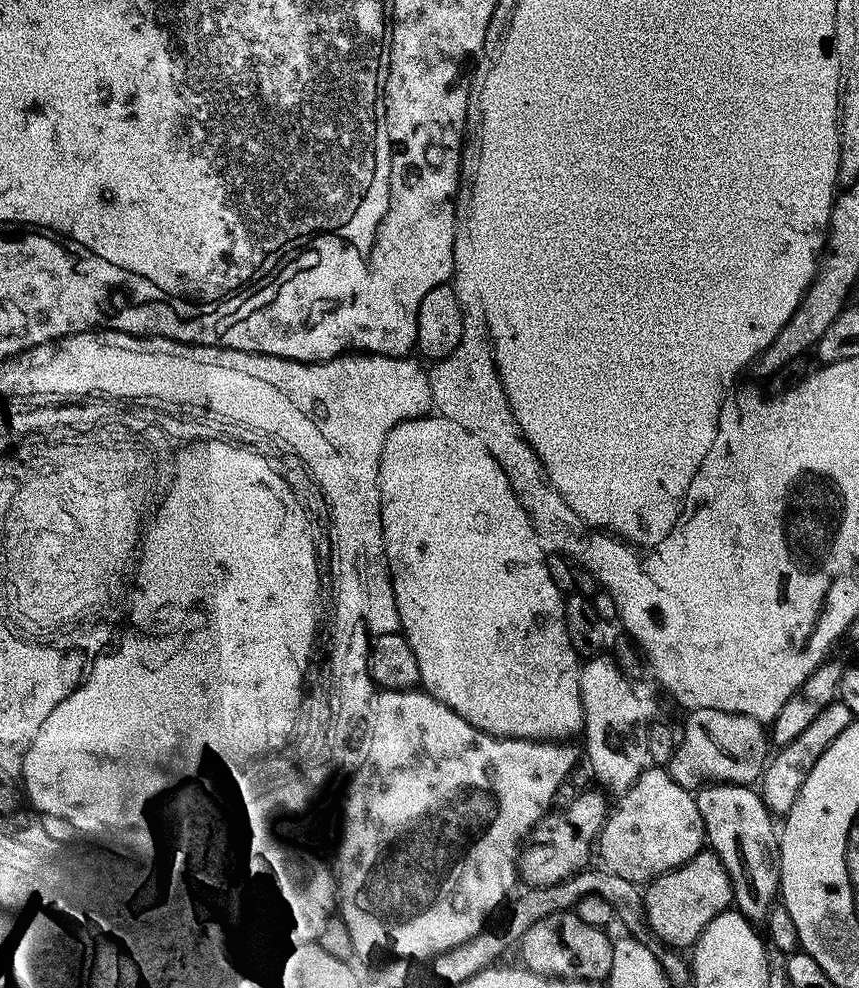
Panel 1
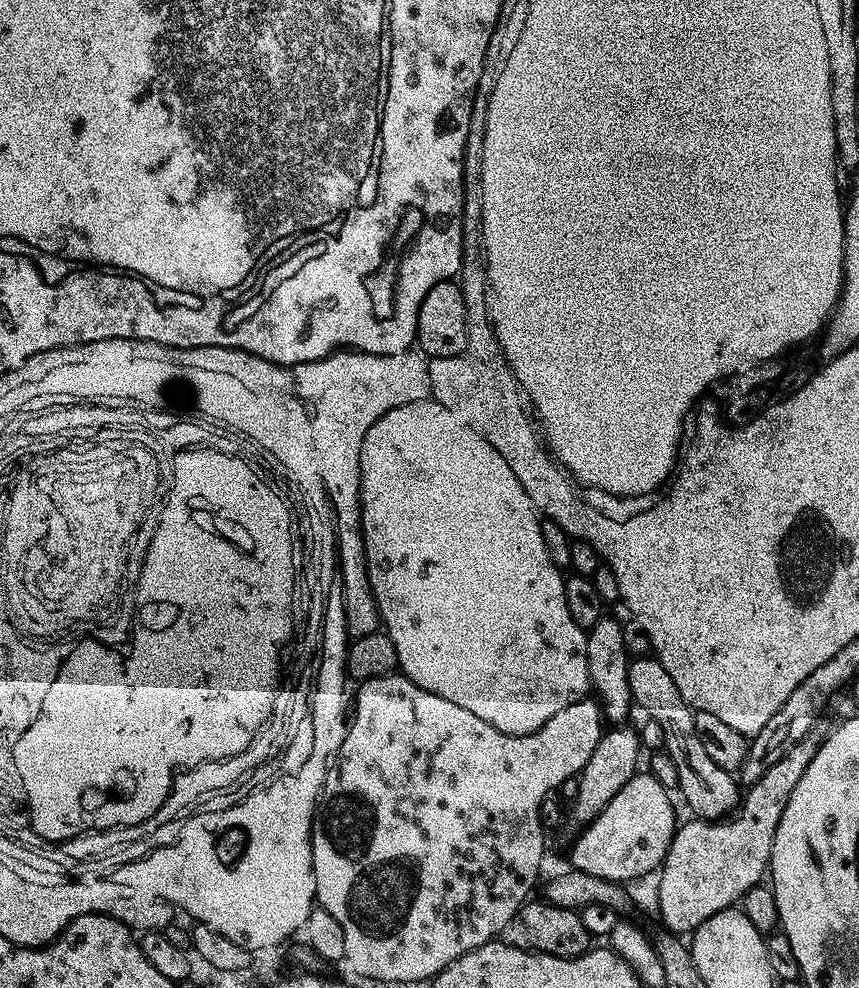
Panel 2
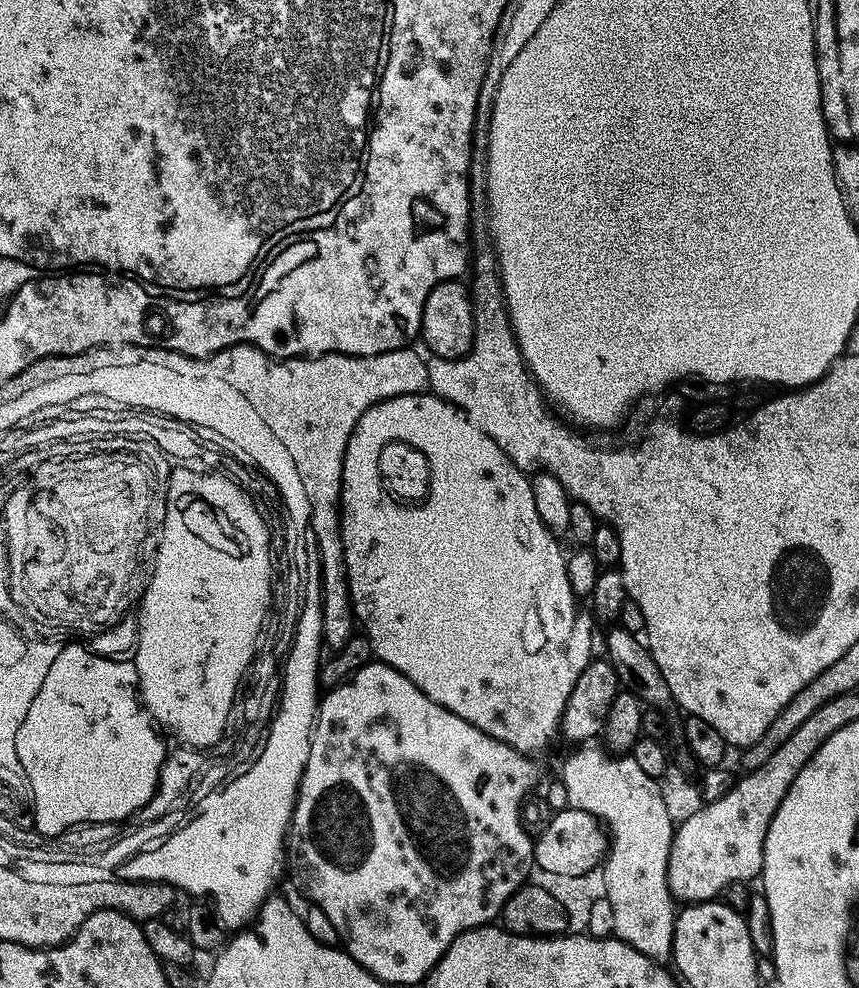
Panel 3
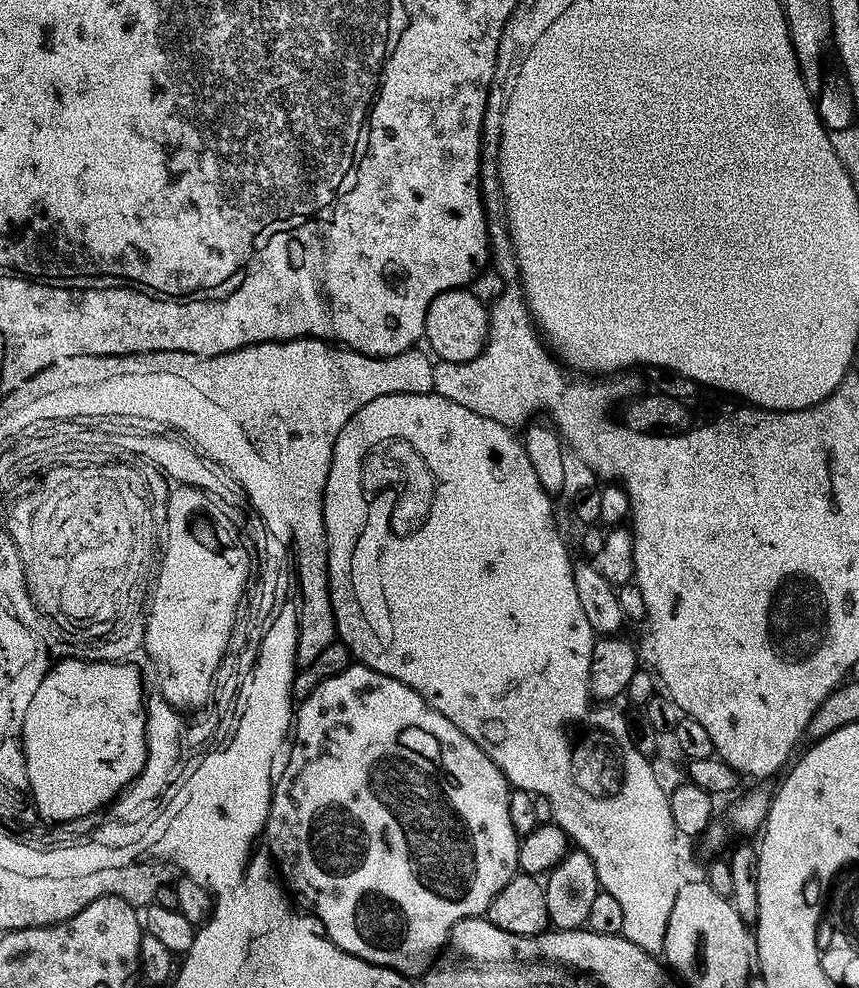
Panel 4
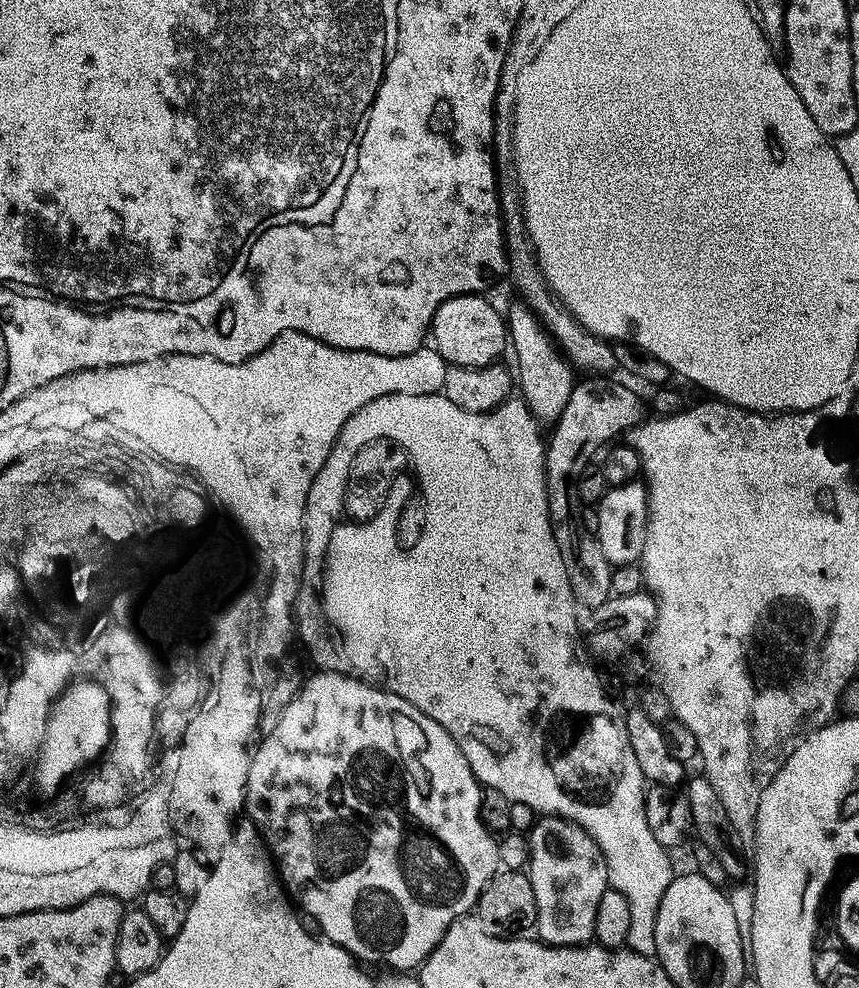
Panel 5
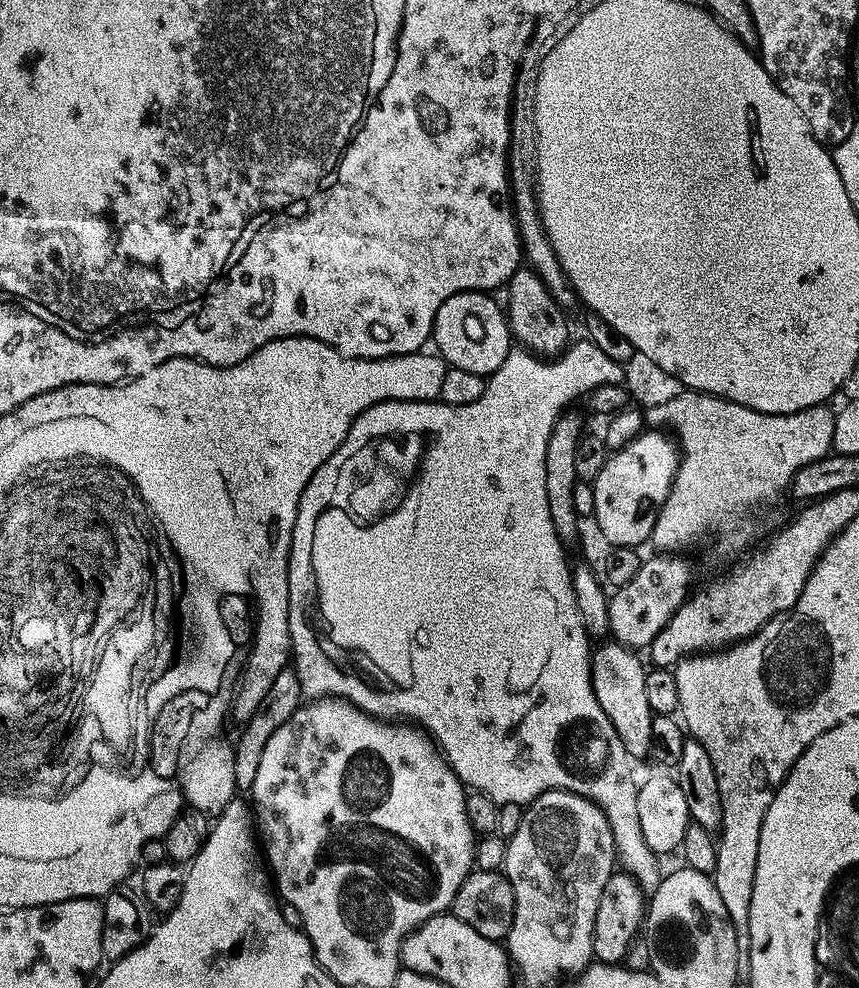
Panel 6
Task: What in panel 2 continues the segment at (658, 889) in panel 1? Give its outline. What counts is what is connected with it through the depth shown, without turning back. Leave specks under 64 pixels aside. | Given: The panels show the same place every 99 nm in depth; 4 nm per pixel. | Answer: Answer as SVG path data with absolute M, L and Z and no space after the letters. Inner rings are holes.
M827 722L816 724L801 744L796 744L778 762L778 766L773 766L766 773L766 778L762 778L760 784L755 784L752 788L747 789L740 807L736 809L731 818L715 822L692 818L677 831L672 848L659 873L659 876L661 875L660 916L664 919L664 924L668 927L665 929L669 933L695 934L706 922L710 922L710 918L735 909L752 888L761 887L763 880L760 879L763 876L765 879L772 863L772 847L782 814L786 814L786 806L790 802L794 790L798 790L798 782L802 782L802 774L806 774L810 762L814 762L818 750L828 741L828 737L832 735L833 731L833 725L830 726Z

